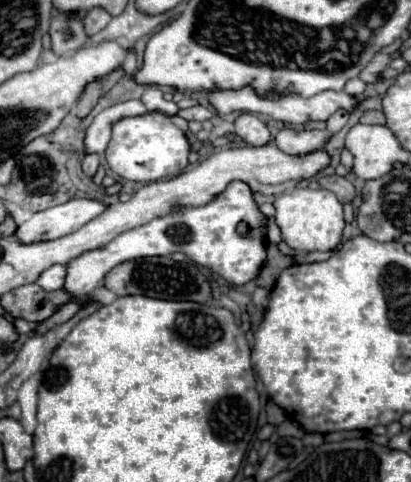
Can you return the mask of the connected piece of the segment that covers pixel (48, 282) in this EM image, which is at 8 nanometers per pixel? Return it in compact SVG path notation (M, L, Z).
M52 265L50 269L46 269L40 277L38 277L38 285L42 285L42 289L62 289L64 287L64 279L66 279L66 265Z

